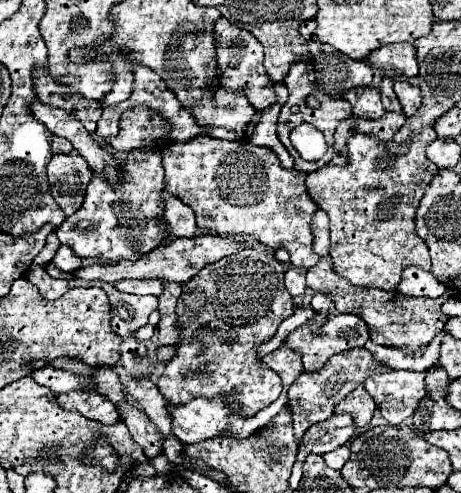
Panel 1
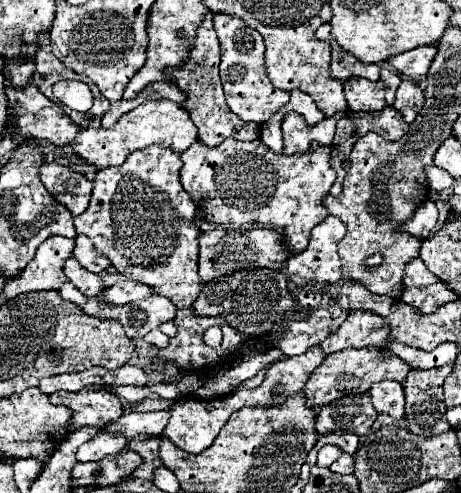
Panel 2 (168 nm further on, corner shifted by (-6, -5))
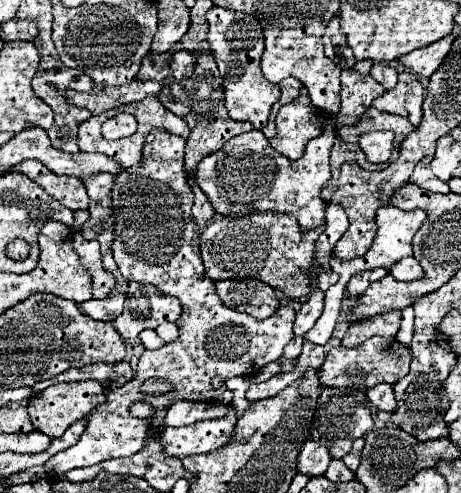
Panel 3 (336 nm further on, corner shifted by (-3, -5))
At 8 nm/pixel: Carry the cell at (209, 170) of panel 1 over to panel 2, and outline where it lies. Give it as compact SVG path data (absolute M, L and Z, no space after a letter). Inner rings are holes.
M225 139L217 147L207 147L205 143L197 141L187 151L181 153L181 185L191 195L191 199L197 205L197 211L205 217L205 221L213 225L265 225L273 227L283 239L287 253L297 255L307 249L311 229L321 223L329 213L321 205L325 193L329 193L335 171L329 165L329 153L331 149L319 147L319 143L313 143L311 153L303 155L283 155L275 153L269 147L265 147L259 139L255 141L237 141L237 139Z

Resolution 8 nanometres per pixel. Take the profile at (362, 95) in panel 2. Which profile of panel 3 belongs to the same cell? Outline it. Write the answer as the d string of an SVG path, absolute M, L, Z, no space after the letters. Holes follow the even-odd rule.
M354 69L342 71L340 83L342 83L340 91L342 103L340 113L334 119L338 129L344 125L356 125L364 115L364 111L372 105L372 101L382 95L380 83L376 79L372 79L370 75L362 75Z

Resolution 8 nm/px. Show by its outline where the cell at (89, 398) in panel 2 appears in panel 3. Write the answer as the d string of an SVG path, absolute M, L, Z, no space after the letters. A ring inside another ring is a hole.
M78 381L78 383L58 383L52 385L48 389L44 389L42 393L34 393L28 401L28 415L32 419L32 425L36 431L56 439L62 437L64 431L76 423L78 419L86 417L94 407L102 405L106 401L104 395L104 387L96 381Z

